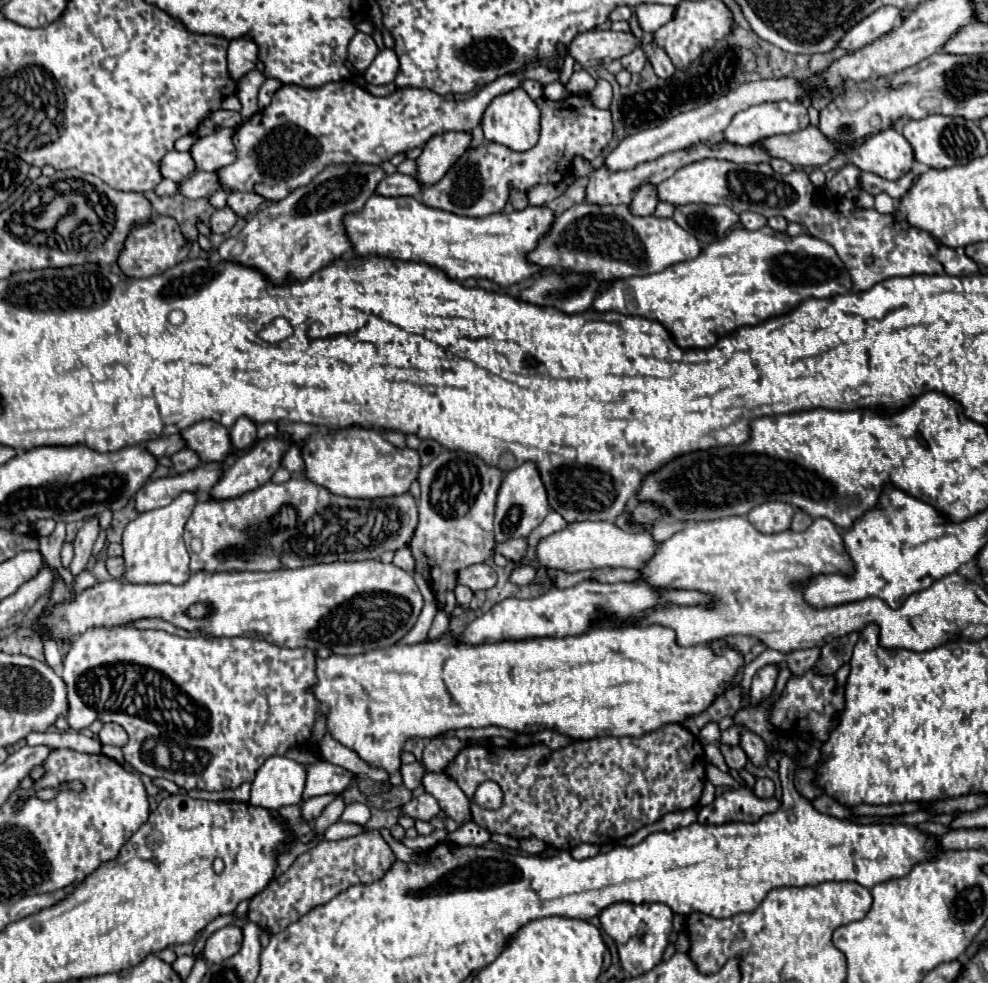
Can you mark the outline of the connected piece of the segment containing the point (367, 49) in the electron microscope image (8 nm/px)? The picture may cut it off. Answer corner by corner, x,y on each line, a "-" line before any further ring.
358,32
348,46
348,60
358,76
364,76
366,68
372,64
376,54
378,54
378,48
376,48
372,36
362,34
362,32

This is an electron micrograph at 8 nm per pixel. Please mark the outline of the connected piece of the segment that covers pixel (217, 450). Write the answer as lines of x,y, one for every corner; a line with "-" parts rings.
202,420
180,432
186,446
192,448
202,462
222,462
232,452
230,430
214,420

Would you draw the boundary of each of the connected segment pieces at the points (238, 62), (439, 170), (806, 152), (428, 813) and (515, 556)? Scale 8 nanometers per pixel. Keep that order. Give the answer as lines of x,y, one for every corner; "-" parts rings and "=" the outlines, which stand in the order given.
232,40
228,46
228,72
230,78
238,80
244,74
248,74
250,70
256,68
258,62
258,48
252,40
=
444,132
434,138
430,138
424,146
422,156
418,162
418,174
416,178
424,184
436,184
442,180
442,176
452,168
452,164
458,162
458,156
470,148
472,134
470,132
=
808,126
790,136
770,136
770,140
760,140
758,146
766,148
770,158
786,160
794,168
826,164
840,152
840,148
828,142
816,126
=
426,792
418,798
412,798
408,804
402,806
404,816
410,816
414,820
424,820
424,822
430,822
438,812
440,812
440,806
438,806
436,798
=
518,538
518,540
506,540
502,544
494,544
494,554
502,554
506,560
520,560
524,554
526,554
526,548
528,548
528,542
524,538

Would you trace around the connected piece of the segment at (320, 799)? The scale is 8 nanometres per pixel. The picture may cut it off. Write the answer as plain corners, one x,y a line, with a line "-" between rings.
326,794
326,796
314,796
314,798
310,798
308,802
304,802
304,806
302,806
302,816
304,816
304,820
316,820
318,816
320,816
320,812
332,802
336,798
336,794

